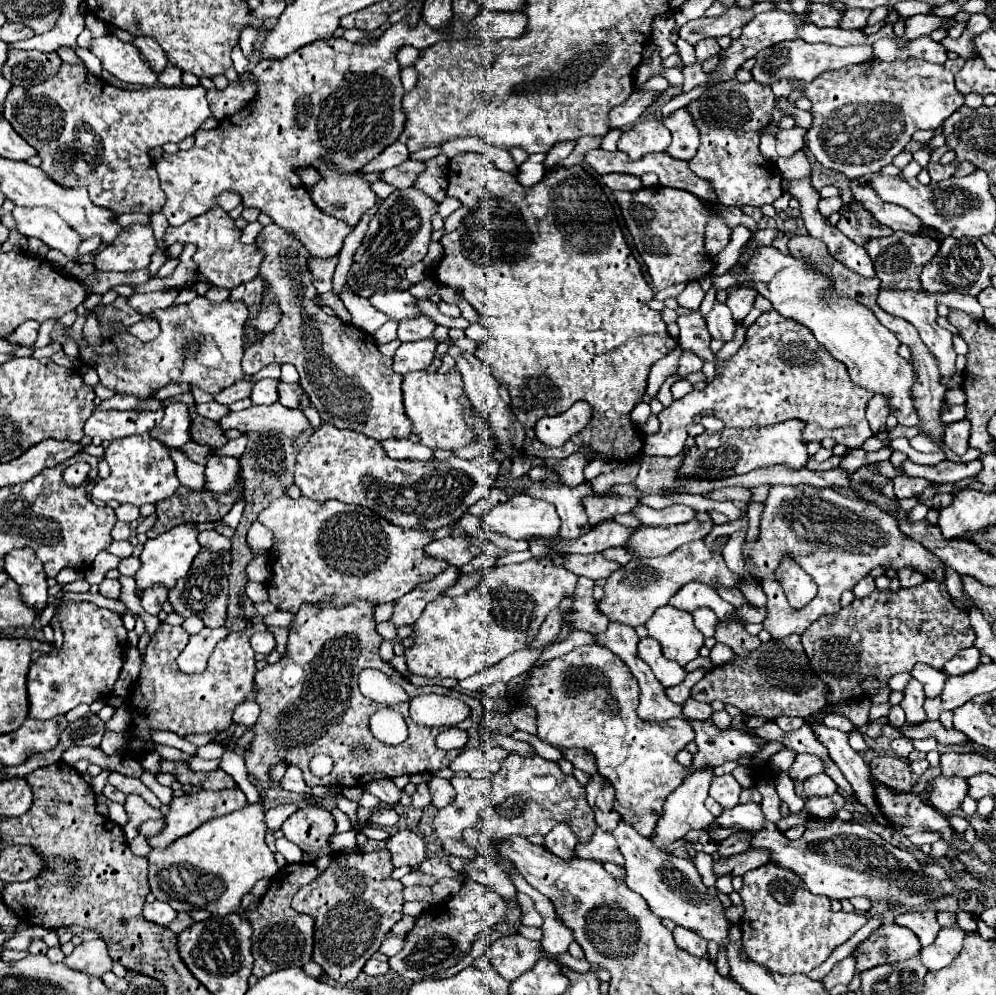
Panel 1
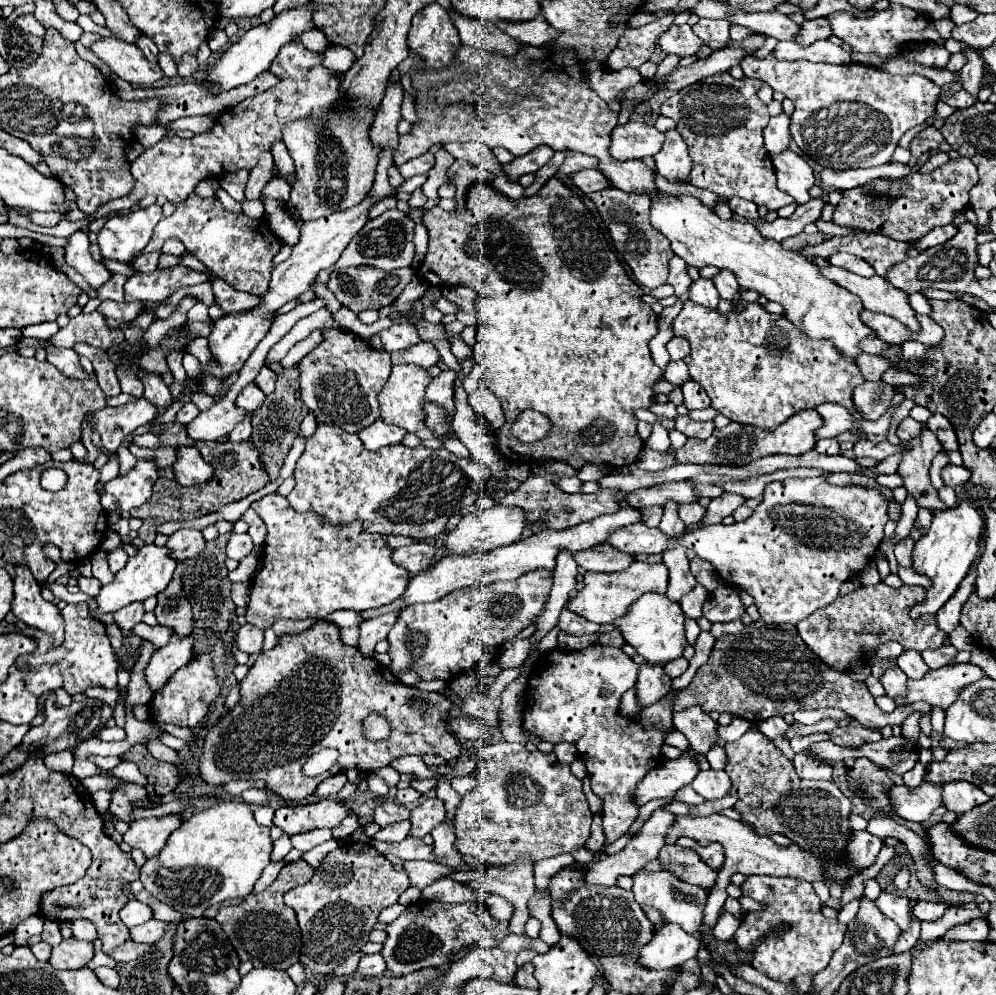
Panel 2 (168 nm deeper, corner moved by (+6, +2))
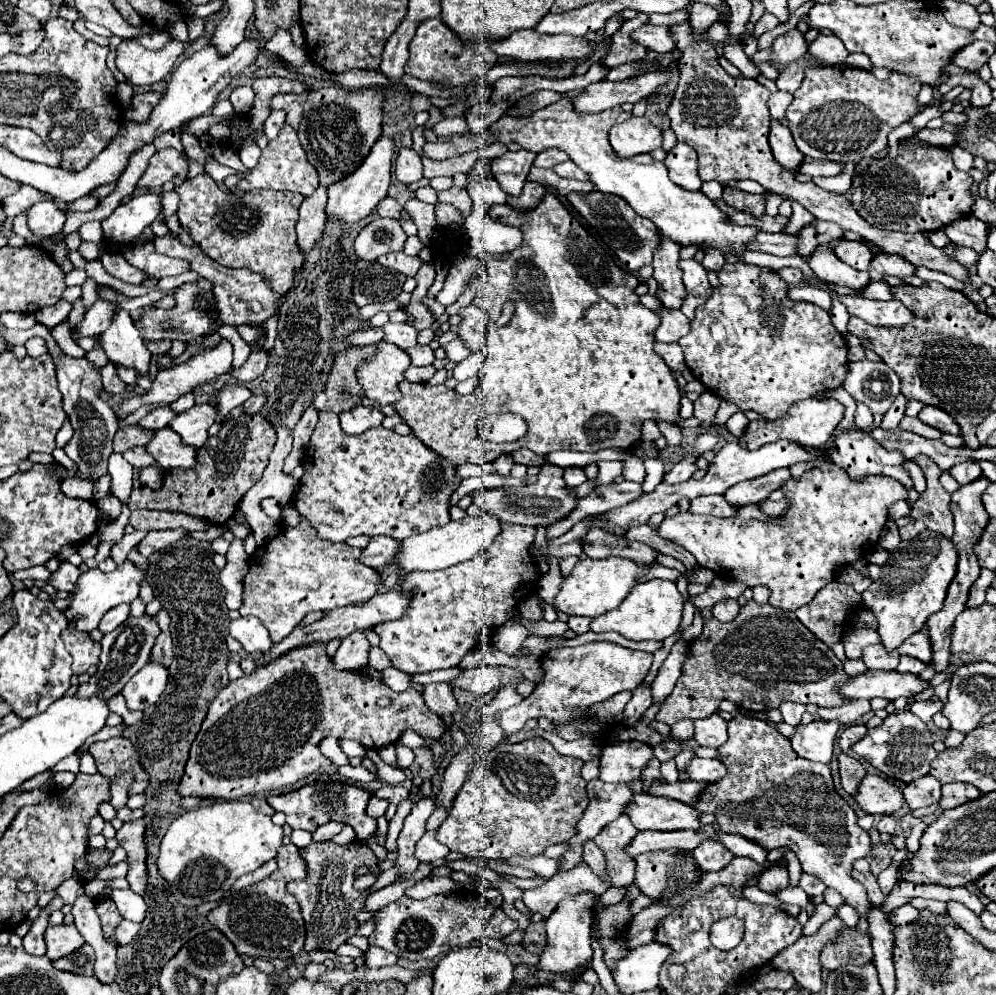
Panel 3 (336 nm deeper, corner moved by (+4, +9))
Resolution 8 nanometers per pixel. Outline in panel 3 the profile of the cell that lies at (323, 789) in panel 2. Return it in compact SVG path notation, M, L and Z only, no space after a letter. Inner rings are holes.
M341 766L339 772L351 782L371 782L371 780L375 780L375 776L363 766Z

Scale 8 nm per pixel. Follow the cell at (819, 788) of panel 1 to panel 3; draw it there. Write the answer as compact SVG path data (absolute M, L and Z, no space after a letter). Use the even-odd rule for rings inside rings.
M815 720L811 724L799 724L795 734L789 738L793 750L807 760L829 764L833 756L833 742L839 730L839 722Z

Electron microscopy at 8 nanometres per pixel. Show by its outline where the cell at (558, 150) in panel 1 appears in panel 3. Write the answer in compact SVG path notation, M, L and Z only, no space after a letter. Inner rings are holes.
M519 150L519 152L505 152L503 156L499 156L491 162L493 176L505 194L509 194L509 196L521 194L521 188L527 182L533 160L535 160L533 152Z

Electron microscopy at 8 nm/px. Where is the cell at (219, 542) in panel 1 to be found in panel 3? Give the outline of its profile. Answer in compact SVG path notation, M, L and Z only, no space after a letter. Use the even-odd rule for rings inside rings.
M159 530L159 532L149 532L139 544L137 550L143 556L149 556L153 552L159 552L161 548L177 542L179 538L185 538L185 530Z

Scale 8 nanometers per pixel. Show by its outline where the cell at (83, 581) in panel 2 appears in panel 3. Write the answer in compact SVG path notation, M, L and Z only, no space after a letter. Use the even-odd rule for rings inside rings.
M61 562L59 564L59 568L57 568L57 572L53 572L51 574L51 580L49 580L49 584L53 586L53 588L57 588L57 590L65 590L65 592L73 592L73 588L75 588L75 582L77 582L77 578L79 578L79 568L77 566L73 566L73 564L69 564L69 562Z

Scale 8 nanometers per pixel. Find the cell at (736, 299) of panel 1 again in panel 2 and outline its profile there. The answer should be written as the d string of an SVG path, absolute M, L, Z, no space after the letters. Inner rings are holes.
M721 271L721 273L713 279L713 283L715 283L721 299L727 299L727 301L733 301L733 297L741 291L741 287L739 287L737 281L735 281L735 275L729 273L729 271Z

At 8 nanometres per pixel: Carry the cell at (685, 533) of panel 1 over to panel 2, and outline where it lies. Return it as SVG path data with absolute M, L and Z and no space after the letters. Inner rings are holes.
M727 493L727 495L723 495L723 497L711 499L711 503L709 503L709 507L707 507L707 513L705 513L705 519L701 519L701 523L695 523L693 527L687 527L687 531L695 529L695 527L705 527L705 525L721 523L721 519L727 517L727 515L731 515L743 501L745 501L745 497L733 495L733 493Z

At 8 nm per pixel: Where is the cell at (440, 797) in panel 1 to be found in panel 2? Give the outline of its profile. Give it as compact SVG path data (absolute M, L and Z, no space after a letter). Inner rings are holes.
M427 799L425 803L417 805L411 811L411 837L421 839L423 835L431 833L445 819L445 805L439 799Z

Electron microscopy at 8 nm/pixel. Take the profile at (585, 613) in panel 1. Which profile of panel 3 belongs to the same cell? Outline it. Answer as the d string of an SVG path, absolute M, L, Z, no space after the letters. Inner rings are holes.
M571 616L571 618L567 620L567 624L569 624L569 628L571 628L573 632L583 634L583 632L587 632L587 630L589 630L591 620L589 620L589 618L583 618L583 616Z

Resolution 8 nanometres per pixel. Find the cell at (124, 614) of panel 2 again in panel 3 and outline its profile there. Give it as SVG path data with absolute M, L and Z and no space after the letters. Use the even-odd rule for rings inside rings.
M119 604L119 606L111 608L111 610L101 618L101 622L99 622L97 628L99 628L103 634L107 634L107 632L115 630L119 624L123 624L123 622L127 620L127 616L129 616L129 604Z

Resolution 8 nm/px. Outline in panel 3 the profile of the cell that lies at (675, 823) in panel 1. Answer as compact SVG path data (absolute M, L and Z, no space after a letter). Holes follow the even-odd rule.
M583 862L577 868L569 872L555 874L553 878L547 880L545 886L525 890L523 892L523 902L531 910L531 914L541 914L543 918L551 916L551 912L557 908L559 900L565 896L577 896L579 892L595 892L597 896L603 894L607 888L611 888L611 880L599 880L591 868Z

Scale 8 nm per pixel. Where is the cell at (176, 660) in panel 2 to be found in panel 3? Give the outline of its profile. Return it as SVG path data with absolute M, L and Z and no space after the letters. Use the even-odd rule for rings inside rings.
M147 662L123 688L129 710L145 710L157 702L169 680L169 670L157 662Z

